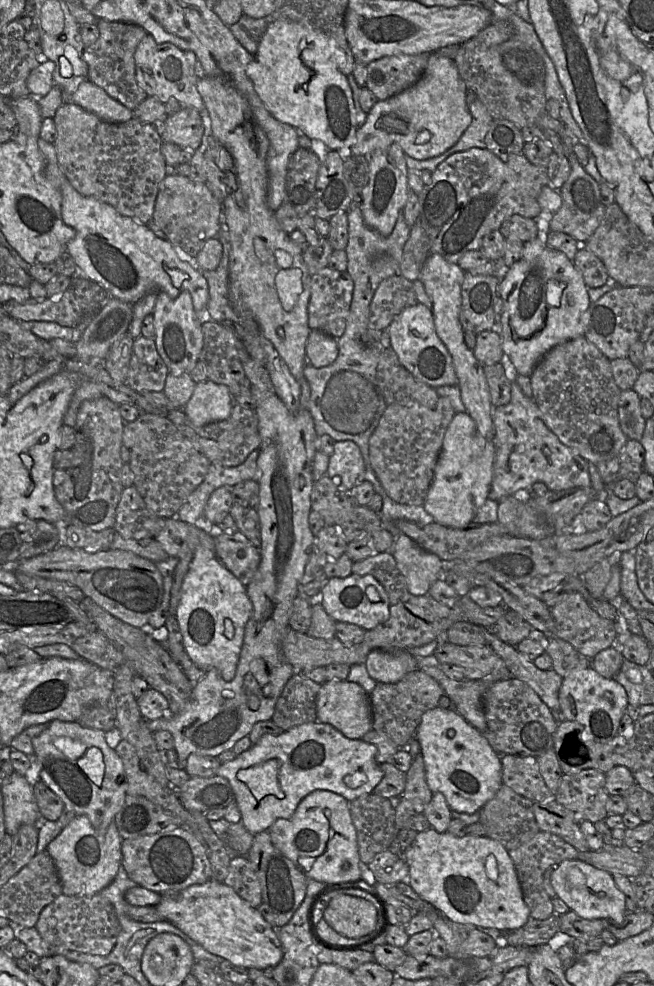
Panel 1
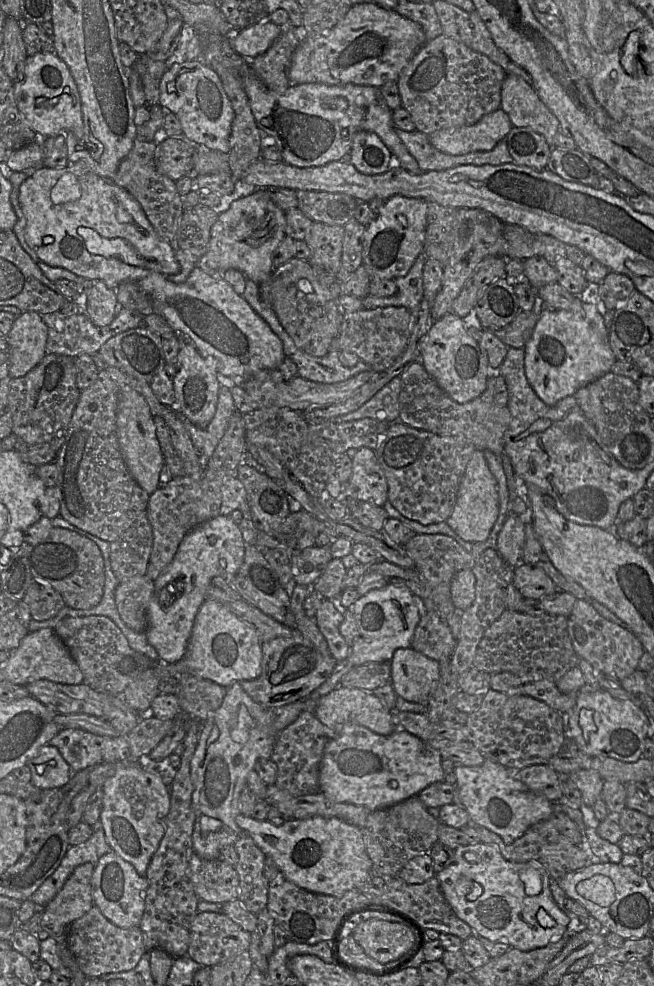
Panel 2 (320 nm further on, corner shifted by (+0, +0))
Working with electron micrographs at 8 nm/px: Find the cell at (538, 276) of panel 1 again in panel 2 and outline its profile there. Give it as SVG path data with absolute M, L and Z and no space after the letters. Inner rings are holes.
M583 303L582 308L580 312L539 308L533 333L523 347L526 377L537 396L549 406L612 371L617 360L609 343L601 305Z

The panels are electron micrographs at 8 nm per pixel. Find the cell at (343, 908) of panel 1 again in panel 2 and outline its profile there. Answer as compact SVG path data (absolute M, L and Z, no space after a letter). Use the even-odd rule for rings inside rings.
M368 919L351 936L364 952L381 964L410 961L421 949L423 938L416 928L380 919Z

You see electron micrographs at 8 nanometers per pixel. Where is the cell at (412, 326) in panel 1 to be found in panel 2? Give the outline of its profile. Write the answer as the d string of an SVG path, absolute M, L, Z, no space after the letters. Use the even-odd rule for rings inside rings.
M447 313L436 320L420 338L418 358L440 388L458 403L467 403L480 396L492 372L478 342L467 332L463 319L454 313Z

